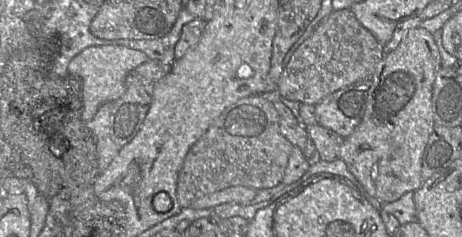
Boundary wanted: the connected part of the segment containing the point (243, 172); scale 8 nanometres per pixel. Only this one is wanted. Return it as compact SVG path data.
M262 95L241 98L227 107L192 145L184 159L177 181L177 198L180 206L189 208L196 199L232 186L262 190L281 183L293 145L280 132L280 117L273 103Z

